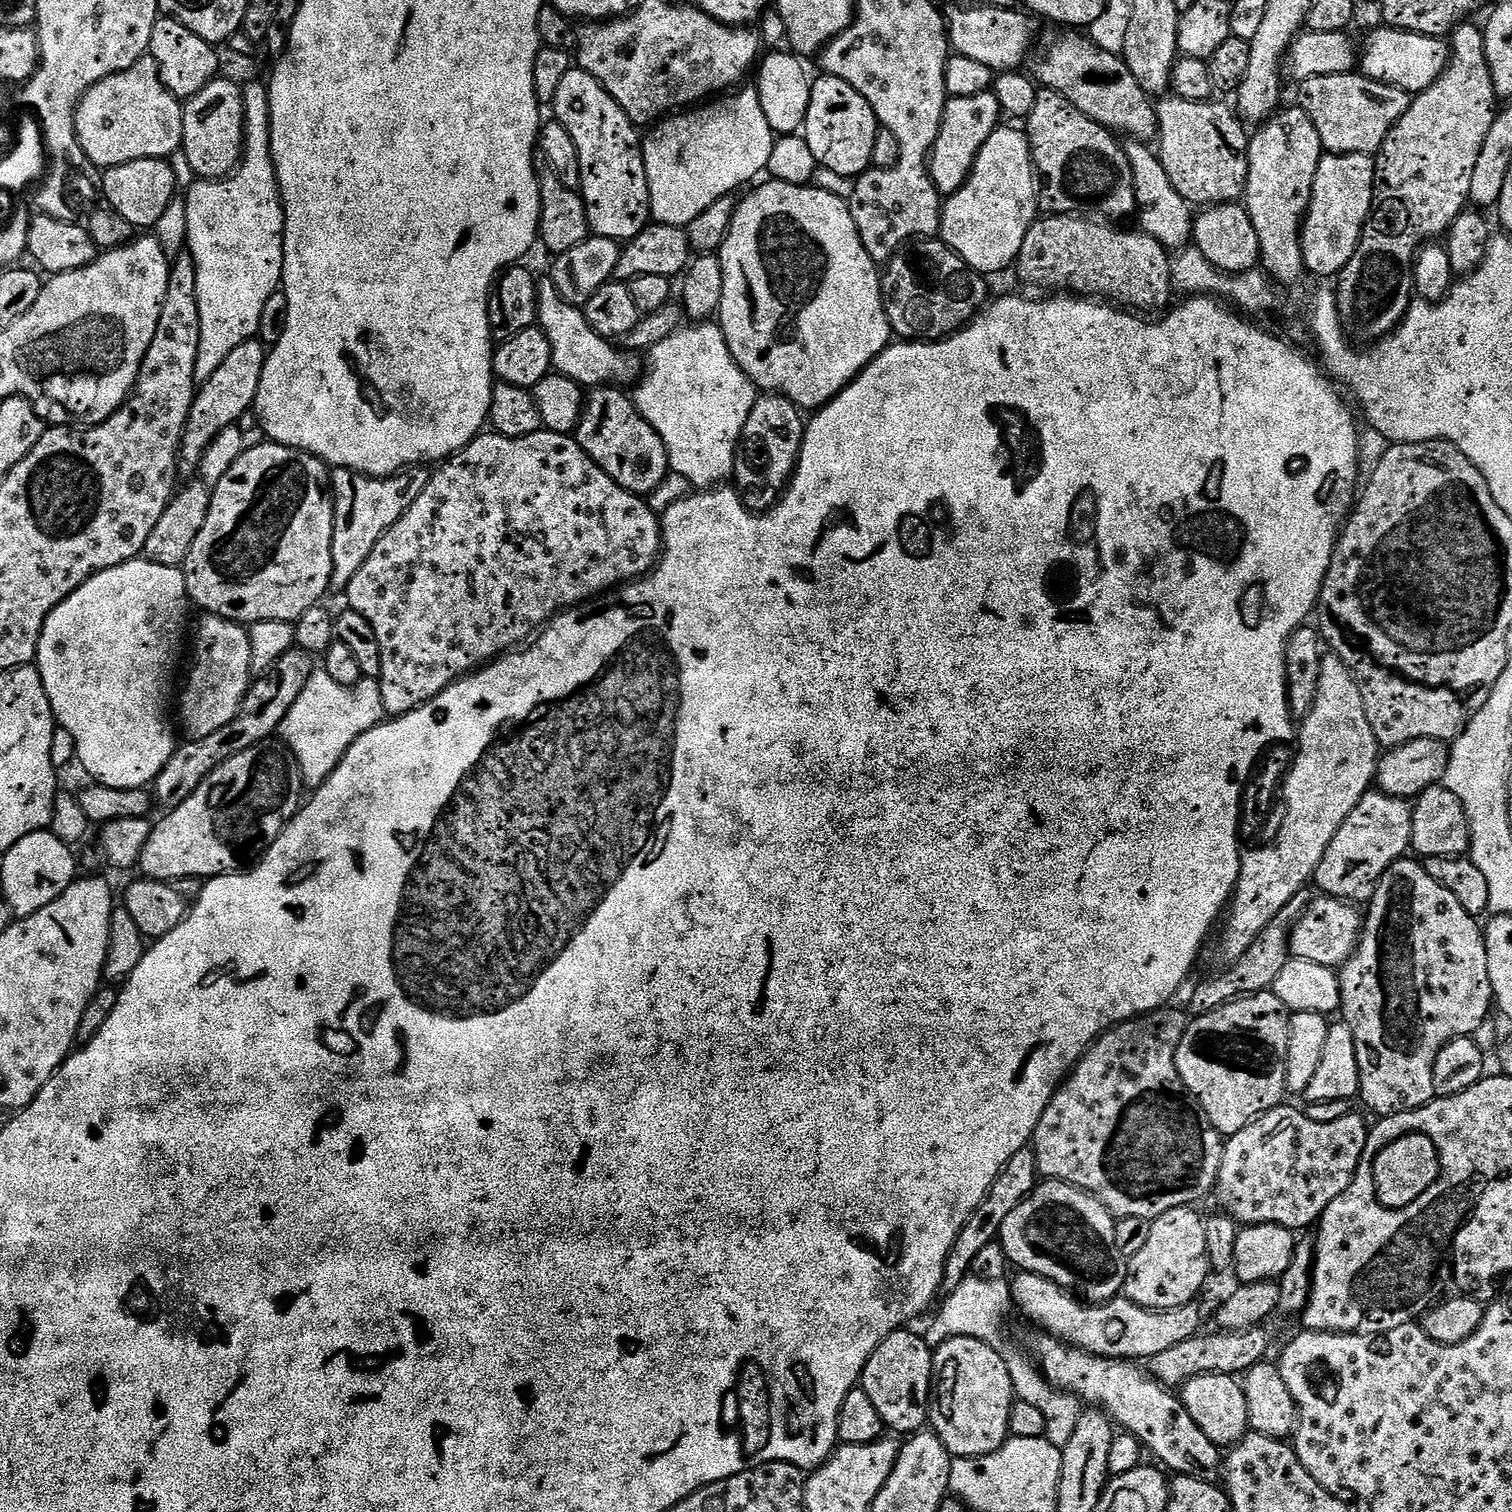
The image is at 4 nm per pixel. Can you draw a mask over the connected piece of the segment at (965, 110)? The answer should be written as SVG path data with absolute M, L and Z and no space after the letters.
M989 90L974 98L954 96L949 99L942 126L938 130L938 138L932 147L931 156L928 157L928 175L941 197L958 194L958 190L966 186L980 151L1001 124L1002 113L995 91Z

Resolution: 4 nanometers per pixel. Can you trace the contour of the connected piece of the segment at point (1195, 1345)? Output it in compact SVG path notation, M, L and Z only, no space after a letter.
M1261 1326L1248 1328L1245 1332L1212 1330L1209 1336L1204 1336L1205 1334L1191 1336L1186 1342L1178 1342L1178 1346L1173 1346L1171 1350L1165 1350L1153 1358L1150 1361L1150 1375L1169 1390L1179 1389L1190 1378L1202 1374L1239 1377L1267 1357L1264 1355L1272 1344L1272 1336L1266 1329L1267 1327Z

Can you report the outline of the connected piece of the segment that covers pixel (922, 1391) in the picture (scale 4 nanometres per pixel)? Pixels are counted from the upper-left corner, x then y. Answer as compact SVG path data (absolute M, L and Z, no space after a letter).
M912 1330L890 1334L870 1354L864 1367L862 1387L874 1402L885 1429L915 1434L928 1424L928 1399L934 1387L932 1353L927 1339Z

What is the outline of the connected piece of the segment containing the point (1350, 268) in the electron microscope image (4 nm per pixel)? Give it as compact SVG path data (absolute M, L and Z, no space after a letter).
M1476 22L1456 25L1450 36L1448 69L1434 86L1415 93L1406 114L1402 114L1380 147L1372 215L1364 223L1354 258L1346 262L1334 284L1344 327L1353 341L1379 342L1404 321L1414 299L1412 268L1416 265L1416 256L1425 244L1439 241L1469 203L1470 178L1474 178L1474 166L1478 163L1478 154L1482 154L1482 142L1486 134L1490 134L1490 126L1494 126L1498 111L1494 78L1490 78L1490 66L1486 62L1484 33L1479 23L1472 23Z

